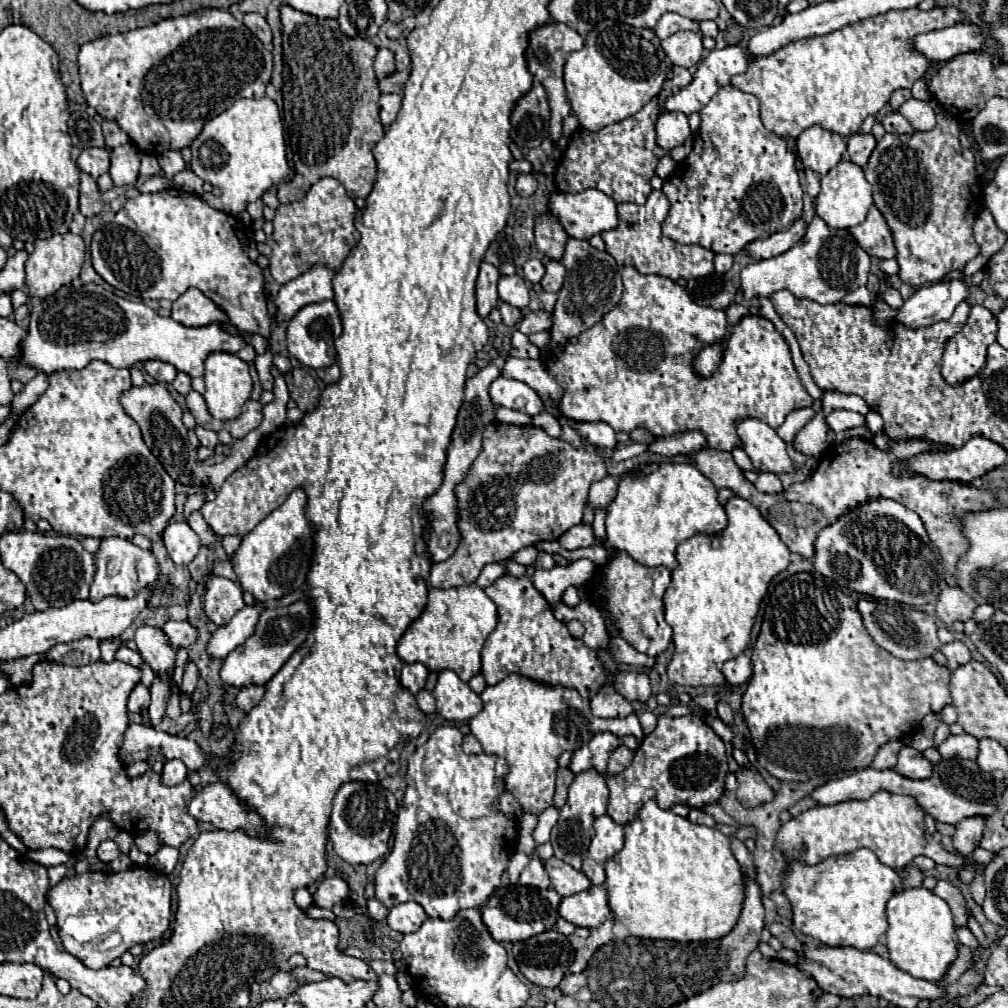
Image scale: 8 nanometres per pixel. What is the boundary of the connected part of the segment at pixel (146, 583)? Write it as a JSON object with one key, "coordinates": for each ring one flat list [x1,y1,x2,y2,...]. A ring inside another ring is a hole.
{"coordinates":[[110,537,110,539,102,539,100,543,100,551,96,555,96,577,94,583,90,585,90,601,98,603,104,597,122,597,122,599,132,599,136,597,142,589,158,589,162,587,164,595,172,595,176,593,176,587,172,581,160,583,160,565,154,557,152,551,144,551,140,547,136,547,132,541,128,539,118,539,118,537]]}

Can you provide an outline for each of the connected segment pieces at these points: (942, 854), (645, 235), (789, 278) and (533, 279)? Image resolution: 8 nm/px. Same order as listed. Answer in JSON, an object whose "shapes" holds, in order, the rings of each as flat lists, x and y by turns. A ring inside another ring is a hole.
{"shapes":[[[878,791,866,801,844,801,836,805,816,805,798,817,792,817,788,823,782,825,778,833,778,847,782,851,788,851,792,859,800,859,804,863,820,863,822,859,830,855,844,855,852,853,860,847,872,849,876,857,892,867,892,869,904,869,914,857,926,855,934,859,936,863,955,867,962,863,977,862,986,865,994,853,981,847,977,847,972,857,958,857,956,853,946,853,940,843,930,843,926,825,924,825,924,811,918,805,914,797,894,795,888,791]],[[652,191,646,205,634,205,634,203,620,203,618,205,618,227,610,229,610,231,604,231,602,233,602,239,606,243,606,251,616,259,616,263,620,267,624,265,632,265,636,267,640,273,644,275,662,275,662,277,668,277,672,281,684,277,684,279,696,279,696,277,702,277,702,275,710,275,710,271,714,271,714,253,710,249,704,249,700,245,680,245,676,241,672,241,670,237,666,237,662,233,662,221,668,217,668,209,670,209,670,201,668,197,662,193,662,191]],[[814,217,804,239,798,245,778,257,750,263,742,269,740,281,742,291,748,299,770,297,780,289,788,289,800,299,812,299,816,303,838,303,850,291,866,285,868,273,870,257,854,241,848,229,830,229,820,217]],[[530,259,524,263,524,279,528,279,530,283,540,283,542,277,544,277,544,263,540,259]]]}

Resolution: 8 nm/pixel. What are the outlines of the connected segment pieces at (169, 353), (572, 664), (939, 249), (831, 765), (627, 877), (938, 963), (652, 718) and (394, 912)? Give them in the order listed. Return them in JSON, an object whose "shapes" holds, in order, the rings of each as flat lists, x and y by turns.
{"shapes":[[[90,283,74,289,64,285,54,295,42,299,30,313,28,333,20,345,18,363,46,375,58,371,80,371,90,361,106,361,112,367,132,367,138,361,158,359,174,365,190,377,204,375,204,361,210,353,238,353,244,337,222,331,220,323,206,327,184,327,170,317,160,317,146,303,116,297,112,291]],[[500,577,484,589,498,607,498,625,488,635,482,649,482,675,488,685,496,685,510,673,520,673,530,679,576,689,582,697,594,697,598,687,608,681,606,671,596,659,596,653,582,639,570,635,568,627,552,615,550,603,532,585,532,577]],[[940,111,940,113,936,115,936,127,934,127,932,131,916,131,914,135,892,135,892,133,886,133,886,135,878,141,876,149,874,149,872,155,870,155,868,167,864,169,866,181,868,181,868,183,872,185,872,189,874,189,874,191,872,191,872,195,874,195,874,205,880,209,880,213,882,213,884,219,888,221,888,227,892,229,892,235,894,235,894,245,896,245,896,251,898,251,896,261,898,261,898,265,900,265,900,273,898,273,898,275,900,275,900,279,902,279,904,283,914,285,914,287,920,287,920,285,924,285,924,283,942,281,944,275,950,273,950,271,962,271,964,265,966,265,970,259,974,259,974,257,978,255,978,251,980,251,980,247,976,245,974,235,972,235,972,225,974,225,976,215,978,215,978,213,982,211,982,207,984,207,984,191,982,191,982,185,980,185,980,181,978,181,974,155,972,155,968,149,962,149,962,147,960,147,958,133,960,133,960,131,958,131,958,121,956,121,952,115]],[[796,573,774,587,774,591,764,607,762,629,752,647,752,677,742,695,742,715,750,729,750,739,756,749,758,763,772,777,776,777,778,781,810,781,814,777,830,779,830,777,840,777,852,769,870,767,870,763,874,761,874,757,882,745,886,745,890,741,898,741,904,735,916,731,926,713,930,713,930,711,940,713,946,705,950,705,952,697,948,691,948,681,950,681,950,669,942,663,936,663,932,657,920,659,920,661,902,661,902,659,896,659,894,655,890,655,888,651,884,651,882,647,878,647,870,639,866,629,862,627,862,617,858,615,856,603,852,601,852,597,842,593,836,583,828,581,822,575,814,575,814,573]],[[656,799,644,803,634,821,624,825,624,847,606,861,608,905,616,919,624,923,634,937,672,939,672,941,708,941,724,937,738,921,744,901,744,879,738,861,730,851,730,837,718,829,690,823,686,817,660,809]],[[914,887,890,897,886,905,886,915,890,923,886,931,890,961,916,979,940,981,946,967,956,959,958,953,958,937,948,903,926,887]],[[642,711,642,713,638,713,638,719,640,719,640,725,642,725,642,729,644,729,646,735,648,735,650,731,654,731,654,727,656,727,656,715,654,715,654,713]],[[402,903,390,909,386,921,390,925,390,929,400,931,400,933,414,933,420,929,420,925,426,921,426,913,422,911,422,907,418,907,418,903]]]}

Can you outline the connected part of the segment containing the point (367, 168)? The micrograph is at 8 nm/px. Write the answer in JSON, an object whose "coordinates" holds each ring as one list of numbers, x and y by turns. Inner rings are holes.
{"coordinates":[[286,3,280,5,280,23,282,23,282,53,284,53,284,69,282,69,284,121,288,125,288,139,290,149,294,153,296,175,290,183,278,185,278,199,280,203,298,201,322,177,338,179,352,199,356,197,366,199,376,179,376,161,372,155,372,147,384,135,378,107,380,87,372,67,376,57,376,45,372,45,362,37,344,35,336,19,320,19,296,11]]}

